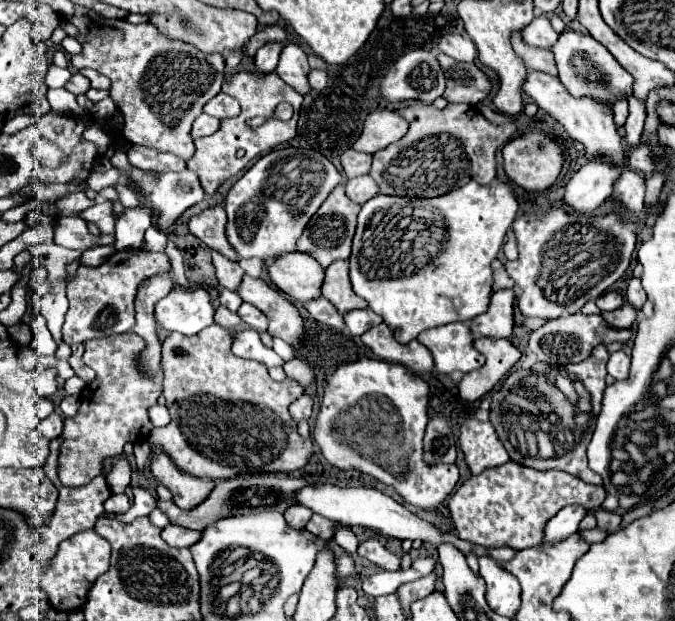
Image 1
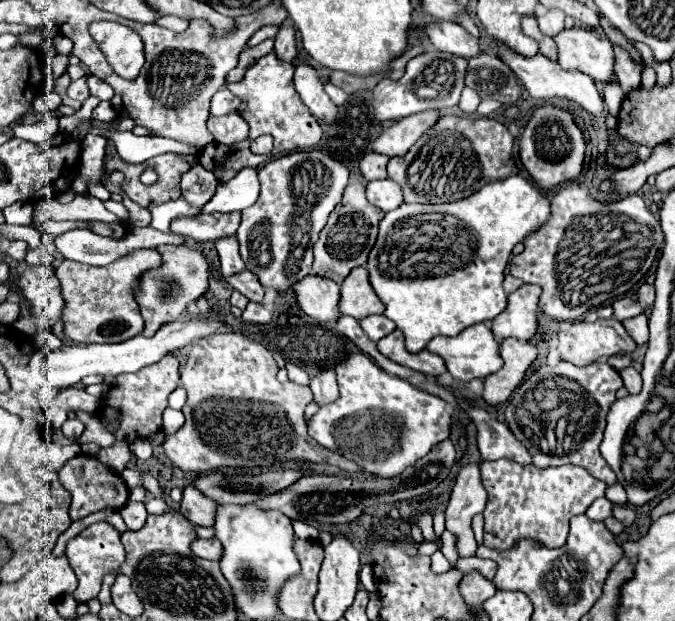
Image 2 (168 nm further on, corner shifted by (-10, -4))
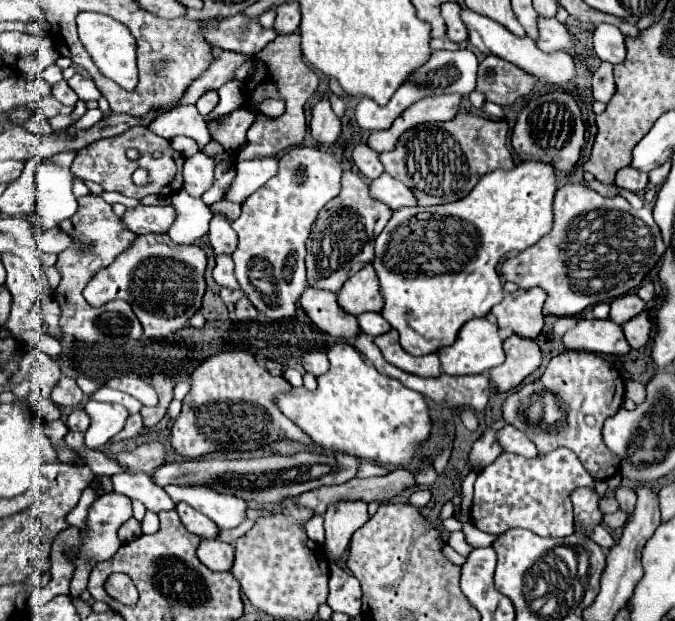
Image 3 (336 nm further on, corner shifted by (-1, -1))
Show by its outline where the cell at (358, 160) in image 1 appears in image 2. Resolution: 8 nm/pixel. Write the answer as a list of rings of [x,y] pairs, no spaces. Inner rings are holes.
[[[366,153],[360,161],[360,171],[364,175],[366,181],[374,181],[374,179],[384,179],[386,175],[386,165],[388,165],[388,157],[380,155],[380,153]]]

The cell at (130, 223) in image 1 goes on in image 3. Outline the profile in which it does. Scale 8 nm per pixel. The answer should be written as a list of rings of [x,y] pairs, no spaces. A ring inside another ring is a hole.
[[[277,156],[269,158],[253,158],[237,164],[237,174],[229,188],[225,190],[223,200],[231,200],[241,204],[251,192],[261,188],[271,176],[277,172]]]

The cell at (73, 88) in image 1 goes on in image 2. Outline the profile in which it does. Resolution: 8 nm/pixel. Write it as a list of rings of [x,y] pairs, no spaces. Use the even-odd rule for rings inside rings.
[[[86,77],[78,79],[78,81],[72,81],[72,99],[76,101],[86,101],[90,95],[88,95],[88,87],[86,87]]]

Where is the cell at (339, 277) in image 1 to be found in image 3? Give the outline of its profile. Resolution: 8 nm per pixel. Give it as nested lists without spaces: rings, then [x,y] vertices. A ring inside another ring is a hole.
[[[371,264],[363,266],[343,284],[341,292],[337,294],[337,302],[347,314],[353,316],[359,316],[363,312],[381,312],[383,300],[379,294],[377,274]]]

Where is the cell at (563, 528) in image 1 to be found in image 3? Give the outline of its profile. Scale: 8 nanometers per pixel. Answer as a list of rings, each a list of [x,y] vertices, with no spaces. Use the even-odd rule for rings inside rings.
[[[611,494],[601,496],[601,500],[599,500],[599,510],[601,510],[603,514],[613,514],[613,512],[617,512],[617,510],[619,510],[619,504],[617,504],[615,496],[611,496]]]

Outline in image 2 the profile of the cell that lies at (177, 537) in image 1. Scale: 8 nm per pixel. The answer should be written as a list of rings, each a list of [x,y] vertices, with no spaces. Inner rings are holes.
[[[196,539],[196,543],[192,543],[192,553],[196,553],[200,559],[220,561],[222,543],[218,539]]]

